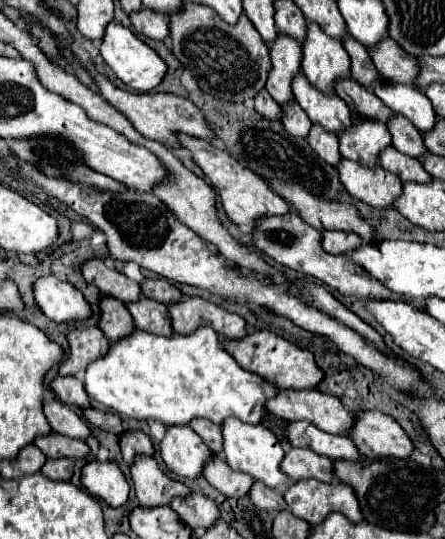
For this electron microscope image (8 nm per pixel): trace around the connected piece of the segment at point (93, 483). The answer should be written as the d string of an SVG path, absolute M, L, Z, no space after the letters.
M87 463L81 471L81 483L93 497L103 499L109 507L121 507L127 503L129 483L115 463Z

